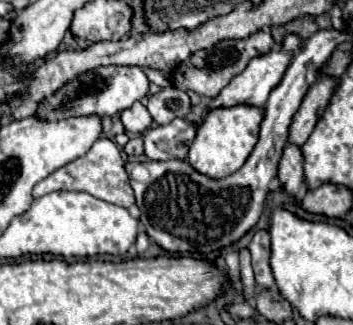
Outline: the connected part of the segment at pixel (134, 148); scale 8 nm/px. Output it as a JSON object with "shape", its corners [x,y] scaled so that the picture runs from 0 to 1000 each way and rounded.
{"shape":[[[371,418],[371,431],[354,449],[360,480],[394,480],[405,474],[405,425],[399,418]]]}

